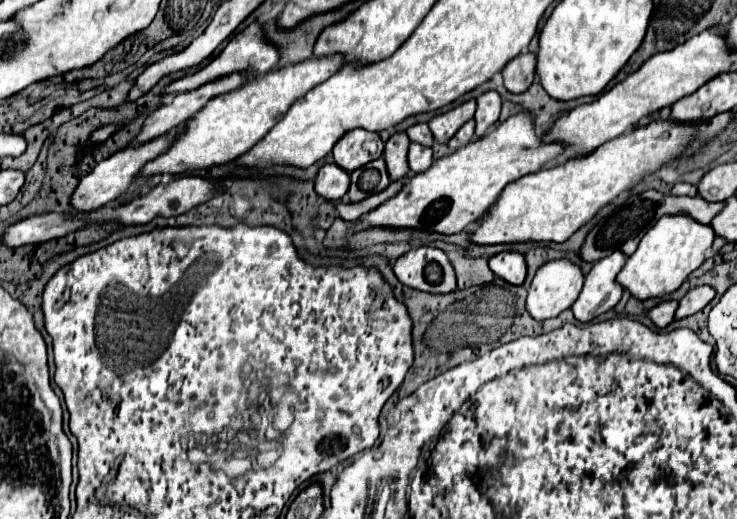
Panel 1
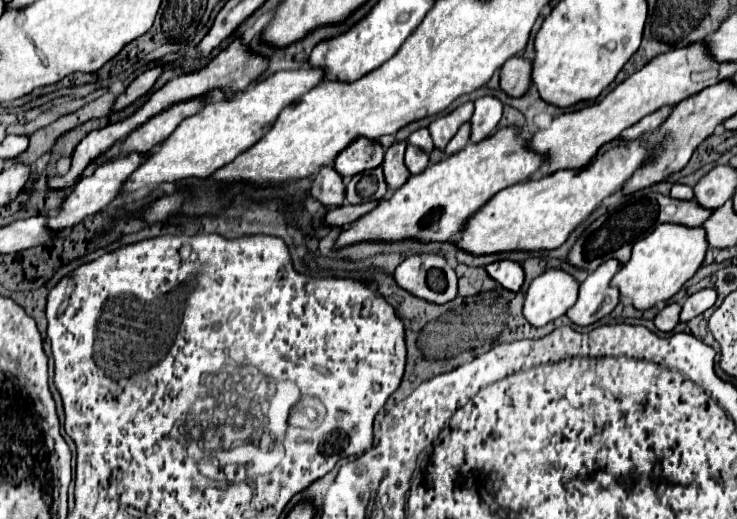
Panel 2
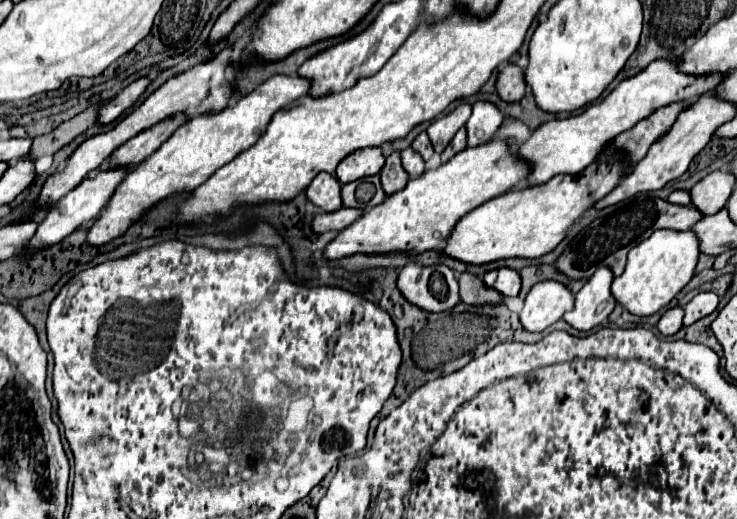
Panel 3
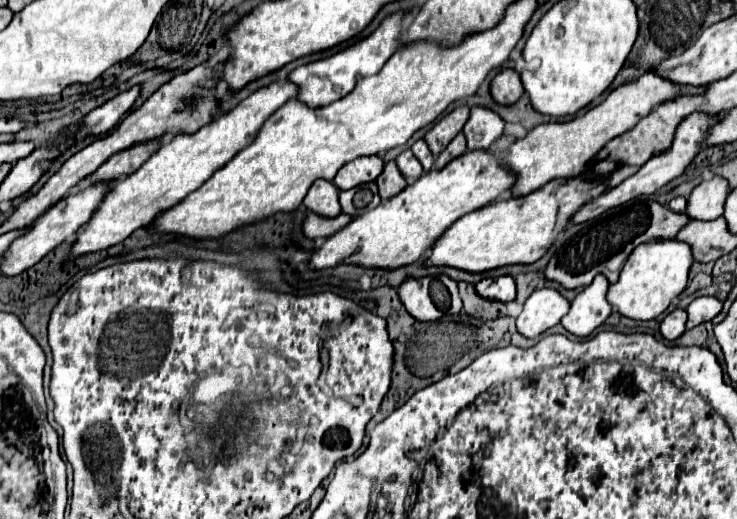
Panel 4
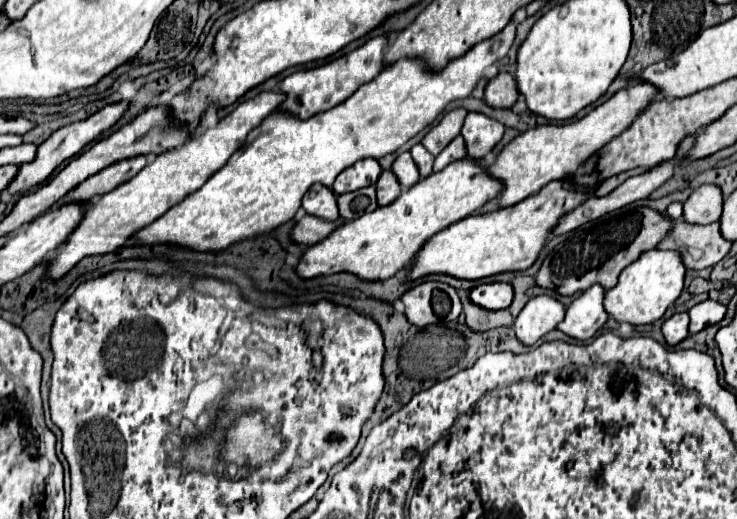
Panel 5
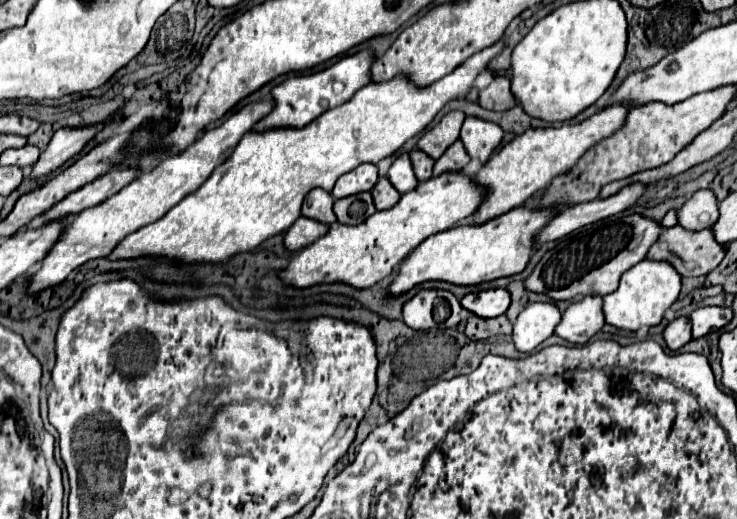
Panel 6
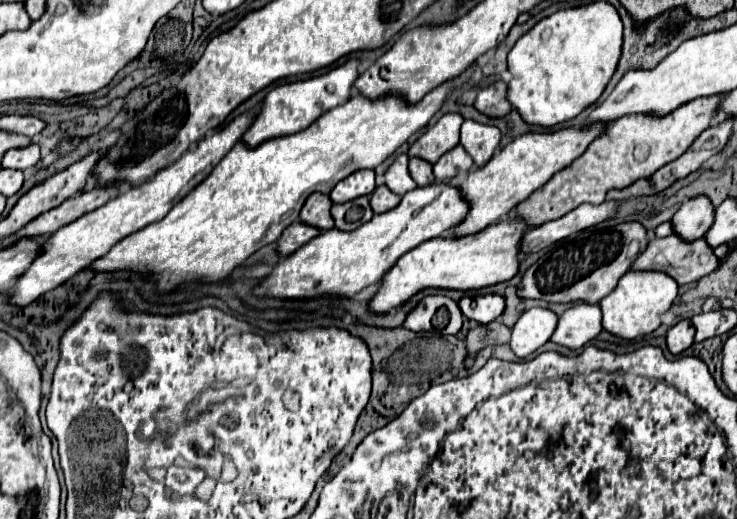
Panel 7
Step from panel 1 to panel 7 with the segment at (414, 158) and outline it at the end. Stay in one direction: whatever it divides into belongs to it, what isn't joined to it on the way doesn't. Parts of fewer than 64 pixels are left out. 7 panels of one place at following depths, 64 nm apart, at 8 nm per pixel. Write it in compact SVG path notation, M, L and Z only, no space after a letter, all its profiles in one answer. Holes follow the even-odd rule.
M402 154L394 160L394 164L388 168L384 180L386 180L386 186L392 188L392 192L396 192L398 196L404 196L412 188L416 188L416 182L412 180L412 176L408 172L408 156L406 154Z

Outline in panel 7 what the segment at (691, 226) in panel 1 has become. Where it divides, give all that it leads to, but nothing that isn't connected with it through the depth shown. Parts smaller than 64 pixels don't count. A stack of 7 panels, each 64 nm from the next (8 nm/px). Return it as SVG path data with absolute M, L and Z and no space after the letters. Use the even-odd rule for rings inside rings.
M630 270L620 278L616 290L600 300L600 308L604 314L602 326L604 330L618 334L626 340L632 340L638 334L648 334L660 326L660 316L672 306L676 296L678 296L678 282L666 272Z

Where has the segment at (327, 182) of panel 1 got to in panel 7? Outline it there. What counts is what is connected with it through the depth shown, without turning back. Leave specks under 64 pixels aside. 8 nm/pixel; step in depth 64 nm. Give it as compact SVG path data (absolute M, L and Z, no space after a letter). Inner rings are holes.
M314 192L308 196L308 200L300 212L300 220L308 222L310 226L318 226L320 230L330 230L330 228L334 228L330 208L332 208L330 196L326 196L322 192Z

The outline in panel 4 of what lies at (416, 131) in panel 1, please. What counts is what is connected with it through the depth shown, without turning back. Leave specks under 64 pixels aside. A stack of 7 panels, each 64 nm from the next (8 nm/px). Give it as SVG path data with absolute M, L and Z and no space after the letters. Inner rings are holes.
M420 138L420 140L416 140L414 144L412 144L412 148L410 148L412 152L414 152L414 156L422 162L422 166L424 166L424 170L430 170L430 166L432 166L432 152L430 152L430 148L428 148L428 144L426 144L426 140L424 138Z

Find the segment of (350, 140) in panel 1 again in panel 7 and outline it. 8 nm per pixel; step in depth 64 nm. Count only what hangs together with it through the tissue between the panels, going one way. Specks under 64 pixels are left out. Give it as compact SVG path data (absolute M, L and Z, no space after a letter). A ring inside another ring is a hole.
M356 170L334 186L334 190L330 192L330 198L332 202L348 202L358 196L370 194L374 188L376 188L374 170Z

